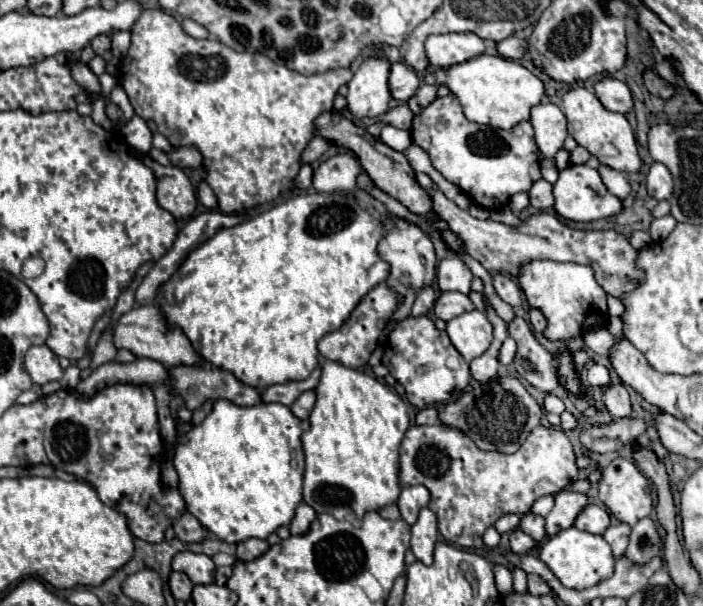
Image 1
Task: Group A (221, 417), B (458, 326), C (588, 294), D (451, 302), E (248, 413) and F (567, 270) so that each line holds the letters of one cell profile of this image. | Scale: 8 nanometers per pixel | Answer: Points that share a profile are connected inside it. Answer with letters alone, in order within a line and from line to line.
A E
B
C F
D

